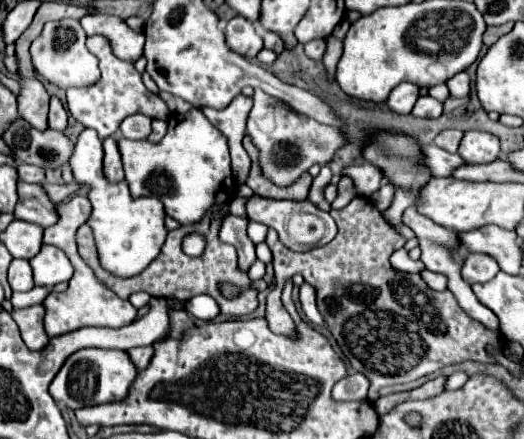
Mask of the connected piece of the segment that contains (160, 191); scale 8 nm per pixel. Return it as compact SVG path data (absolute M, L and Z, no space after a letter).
M201 109L173 113L167 123L167 135L159 143L119 139L125 181L133 197L157 197L169 217L181 225L195 225L213 207L221 207L235 197L227 139L207 121Z

